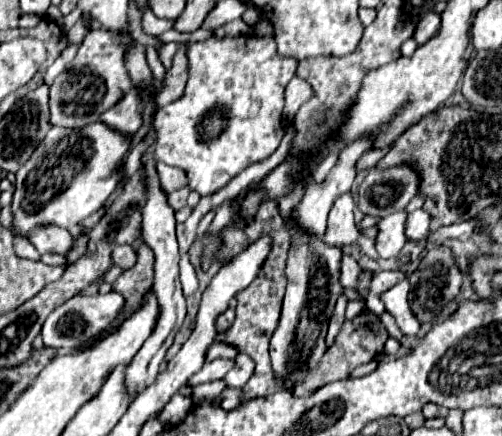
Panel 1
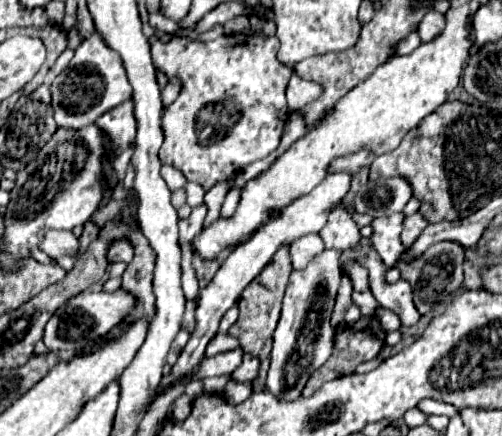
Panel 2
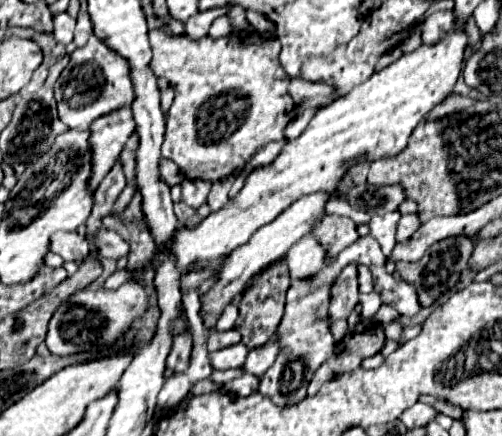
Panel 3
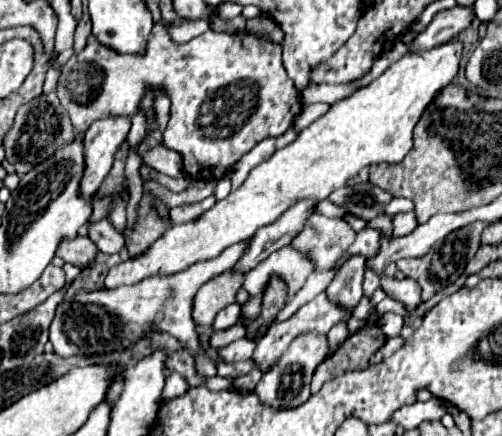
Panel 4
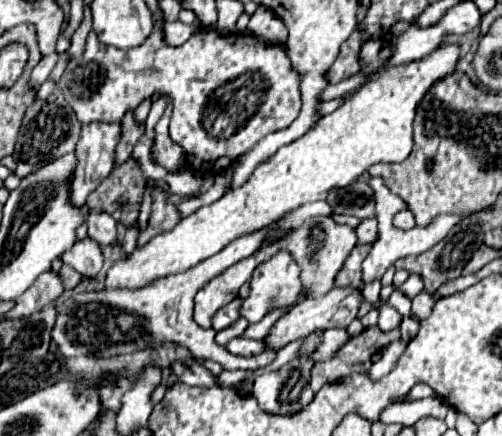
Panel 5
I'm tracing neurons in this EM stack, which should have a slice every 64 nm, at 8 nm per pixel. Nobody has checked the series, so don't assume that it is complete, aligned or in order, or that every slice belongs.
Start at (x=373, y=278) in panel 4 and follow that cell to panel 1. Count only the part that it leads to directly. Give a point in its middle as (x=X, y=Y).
(x=351, y=272)

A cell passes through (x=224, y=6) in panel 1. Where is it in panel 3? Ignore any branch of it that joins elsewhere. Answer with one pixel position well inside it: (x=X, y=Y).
(x=199, y=26)

